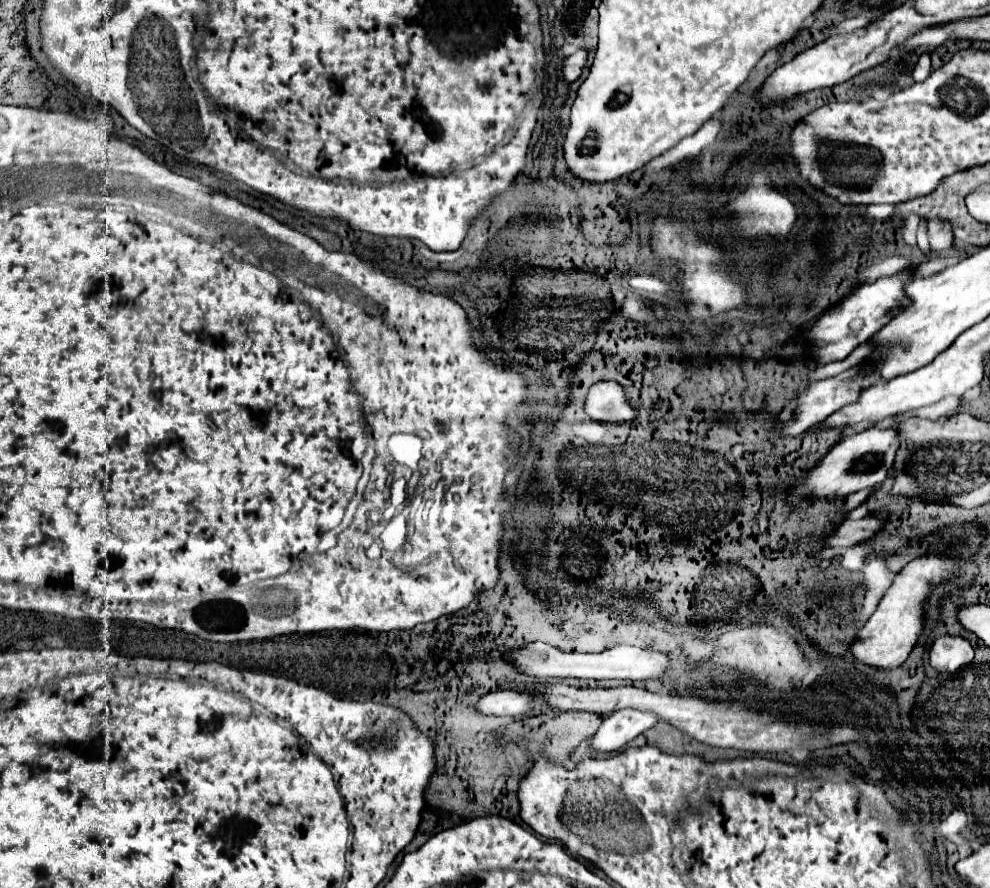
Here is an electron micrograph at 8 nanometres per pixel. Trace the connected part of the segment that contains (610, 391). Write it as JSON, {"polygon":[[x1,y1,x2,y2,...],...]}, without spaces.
{"polygon":[[614,381,596,383,586,397,586,413,598,421,632,421,636,417,636,409,630,407,624,389]]}

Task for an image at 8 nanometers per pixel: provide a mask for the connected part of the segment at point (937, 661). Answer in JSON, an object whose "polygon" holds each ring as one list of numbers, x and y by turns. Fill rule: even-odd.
{"polygon":[[940,635,930,647,930,665,938,673,954,673,974,659,974,649,968,639,954,635]]}

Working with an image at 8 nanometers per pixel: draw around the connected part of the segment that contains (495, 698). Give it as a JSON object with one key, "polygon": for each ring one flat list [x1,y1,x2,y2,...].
{"polygon":[[502,689,480,697,476,707,484,715,522,715,532,711,536,695,520,693,516,689]]}

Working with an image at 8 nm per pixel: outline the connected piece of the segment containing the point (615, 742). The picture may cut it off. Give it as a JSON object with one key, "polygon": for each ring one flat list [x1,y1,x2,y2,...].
{"polygon":[[620,709,604,719,598,733,592,737,596,751,620,751,646,729,654,727,658,717,650,711]]}

